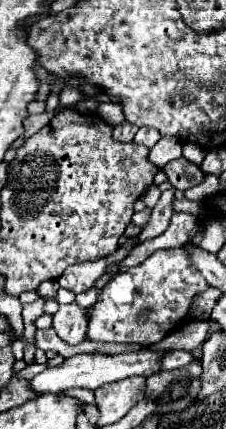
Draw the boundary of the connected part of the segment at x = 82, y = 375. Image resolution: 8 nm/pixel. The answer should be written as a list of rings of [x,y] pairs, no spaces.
[[[139,349],[133,353],[121,353],[121,355],[75,355],[65,359],[65,363],[57,367],[49,367],[43,373],[39,373],[31,387],[37,393],[59,393],[71,387],[85,387],[85,389],[97,389],[105,383],[121,381],[131,375],[143,375],[149,377],[159,371],[159,357],[163,357],[165,351],[151,351],[151,349]]]

